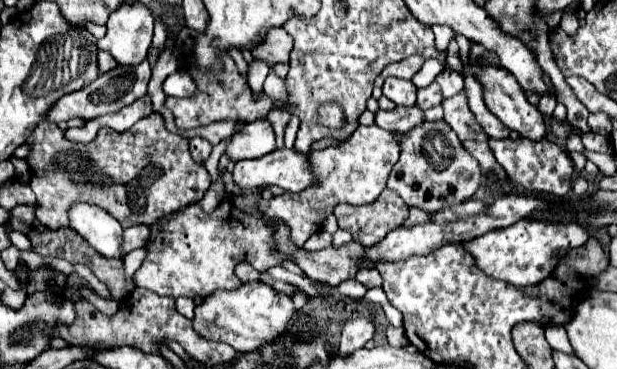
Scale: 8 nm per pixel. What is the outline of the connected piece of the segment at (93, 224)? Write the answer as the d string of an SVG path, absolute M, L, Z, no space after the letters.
M76 203L68 209L70 229L76 231L88 245L92 245L104 257L120 257L122 227L120 223L96 205Z

